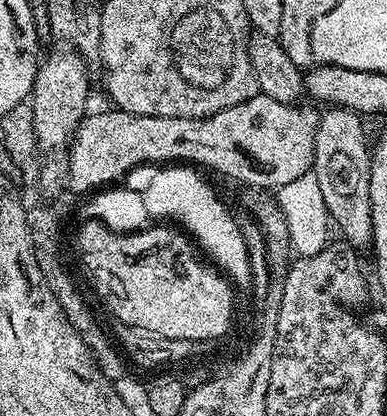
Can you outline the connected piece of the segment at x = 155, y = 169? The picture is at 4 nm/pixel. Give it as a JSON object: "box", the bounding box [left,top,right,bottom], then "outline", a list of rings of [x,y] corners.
{"box":[123,165,251,290],"outline":[[[140,165],[123,179],[123,185],[139,193],[153,219],[175,220],[172,222],[179,224],[205,249],[206,258],[238,290],[247,289],[251,285],[251,261],[245,237],[224,201],[200,175],[203,176],[189,165]]]}

